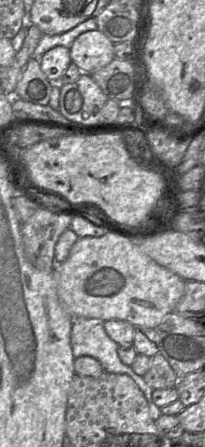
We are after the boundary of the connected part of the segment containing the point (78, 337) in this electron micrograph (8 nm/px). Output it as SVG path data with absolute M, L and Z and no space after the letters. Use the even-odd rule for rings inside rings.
M81 316L74 317L71 346L75 358L91 356L101 363L106 372L130 376L149 401L152 419L157 420L162 415L161 408L152 402L154 389L146 383L142 376L135 373L131 366L124 364L120 360L118 355L119 345L106 333L103 320Z

